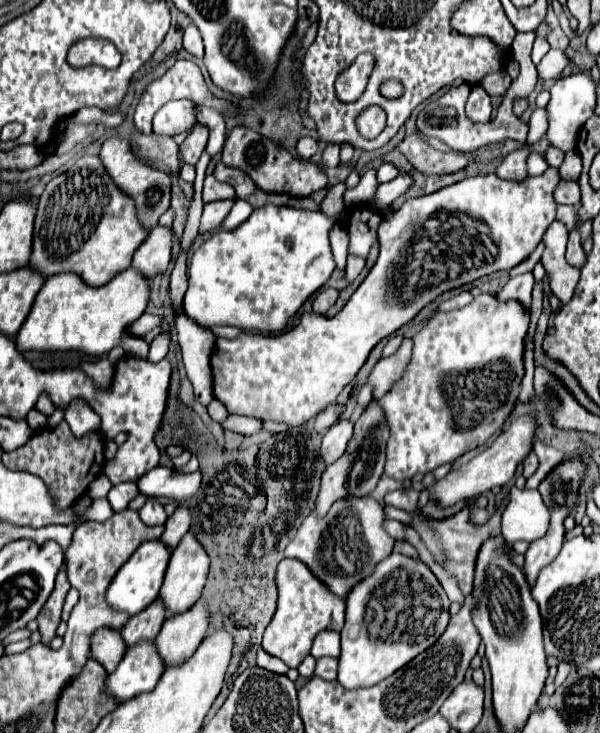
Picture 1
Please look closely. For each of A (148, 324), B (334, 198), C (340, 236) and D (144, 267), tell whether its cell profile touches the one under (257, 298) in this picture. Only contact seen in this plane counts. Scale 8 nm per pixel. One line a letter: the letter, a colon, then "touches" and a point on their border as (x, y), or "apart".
A: apart
B: touches (328, 216)
C: touches (330, 243)
D: apart

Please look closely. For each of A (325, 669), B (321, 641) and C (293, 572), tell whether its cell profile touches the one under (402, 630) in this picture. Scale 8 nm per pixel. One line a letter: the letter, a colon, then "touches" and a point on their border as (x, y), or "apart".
A: touches (336, 668)
B: touches (340, 644)
C: touches (345, 613)

